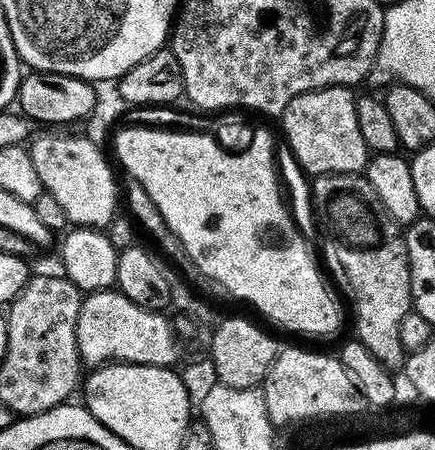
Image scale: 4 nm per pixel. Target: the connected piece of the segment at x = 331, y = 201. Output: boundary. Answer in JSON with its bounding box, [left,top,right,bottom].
[311,173,413,370]

